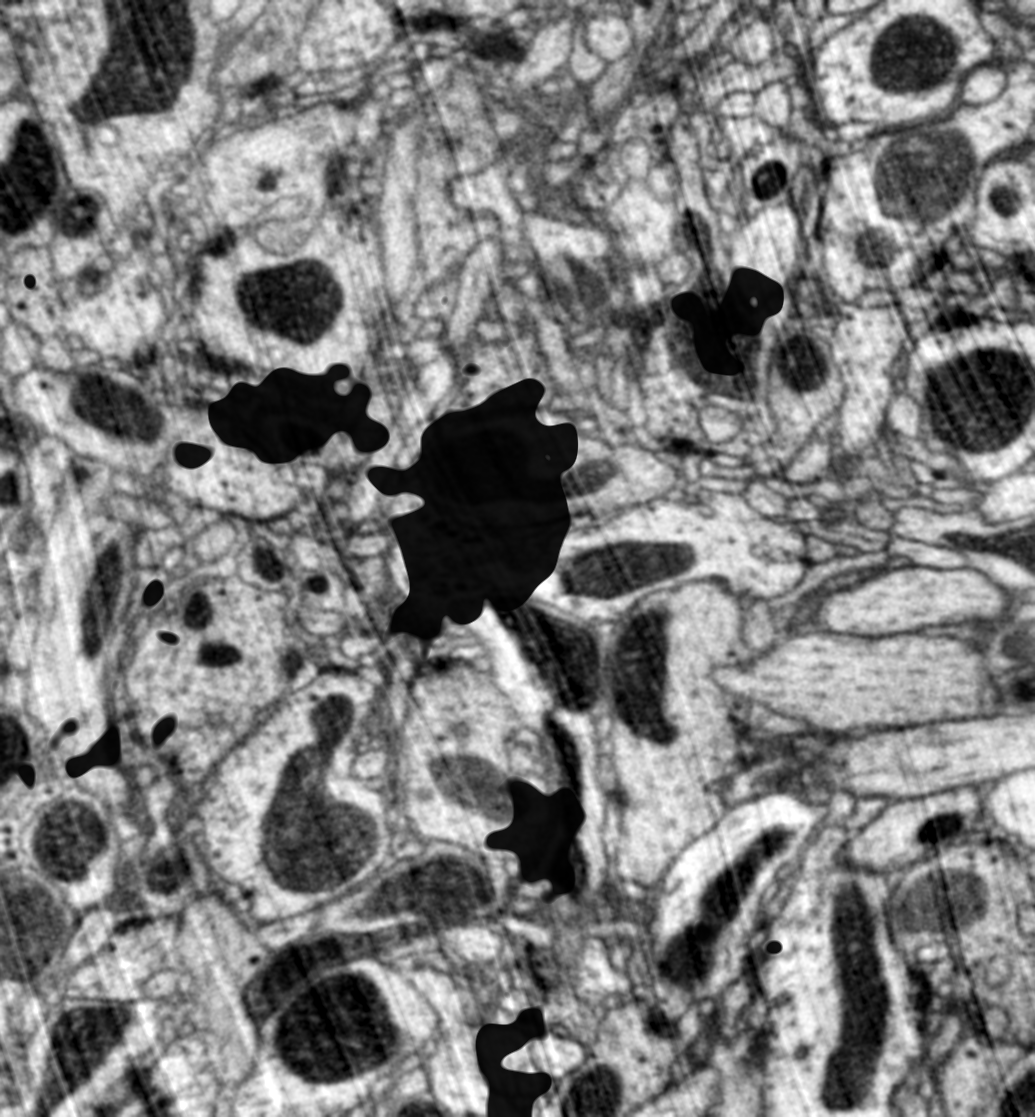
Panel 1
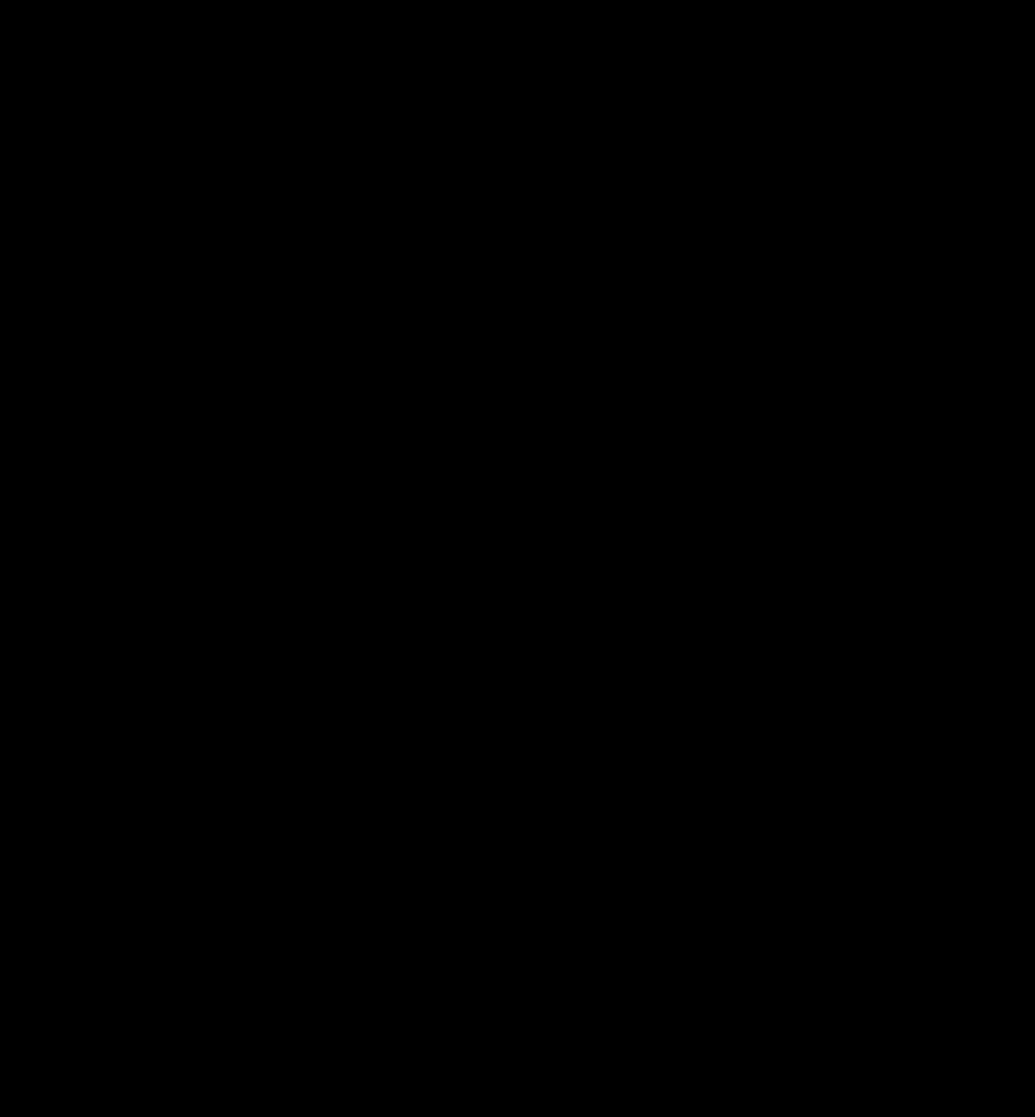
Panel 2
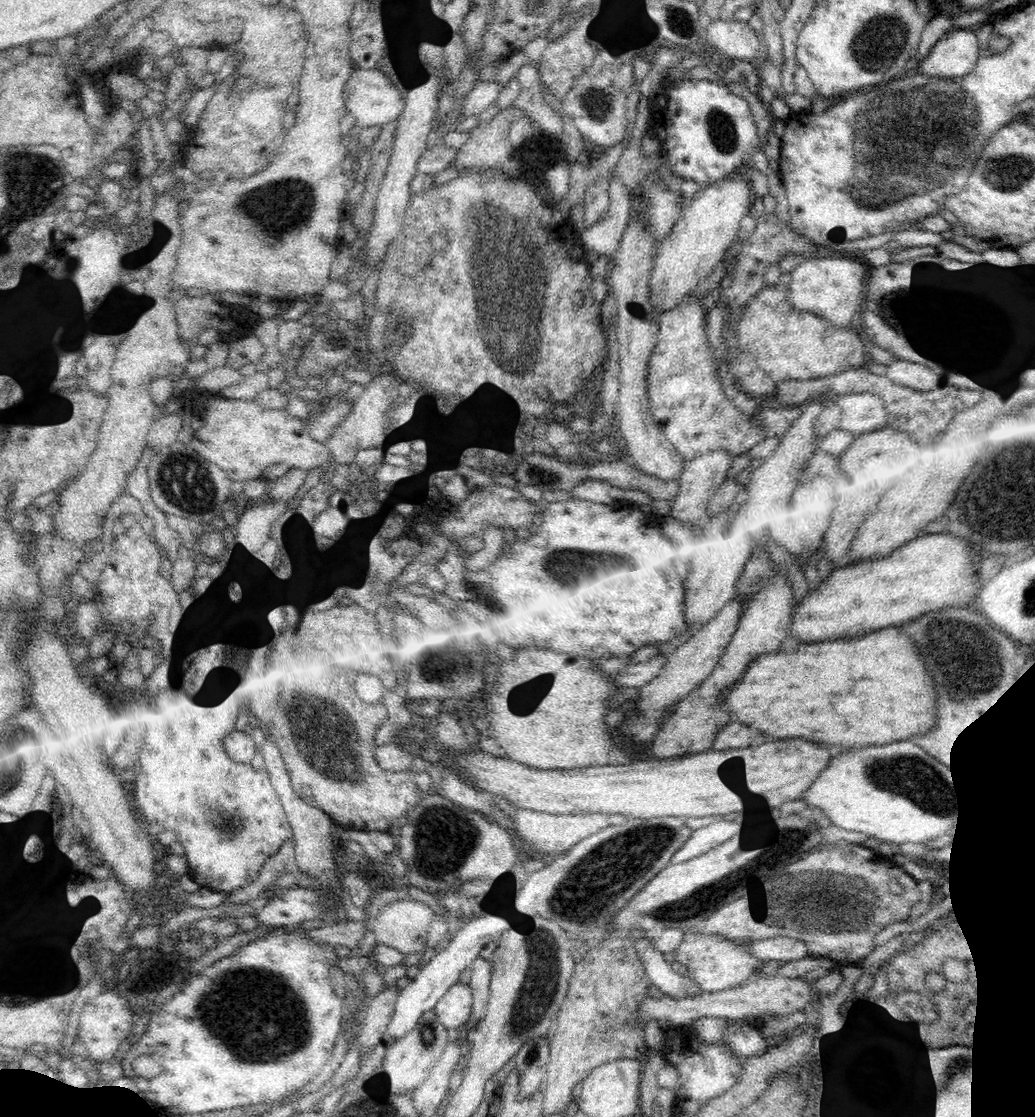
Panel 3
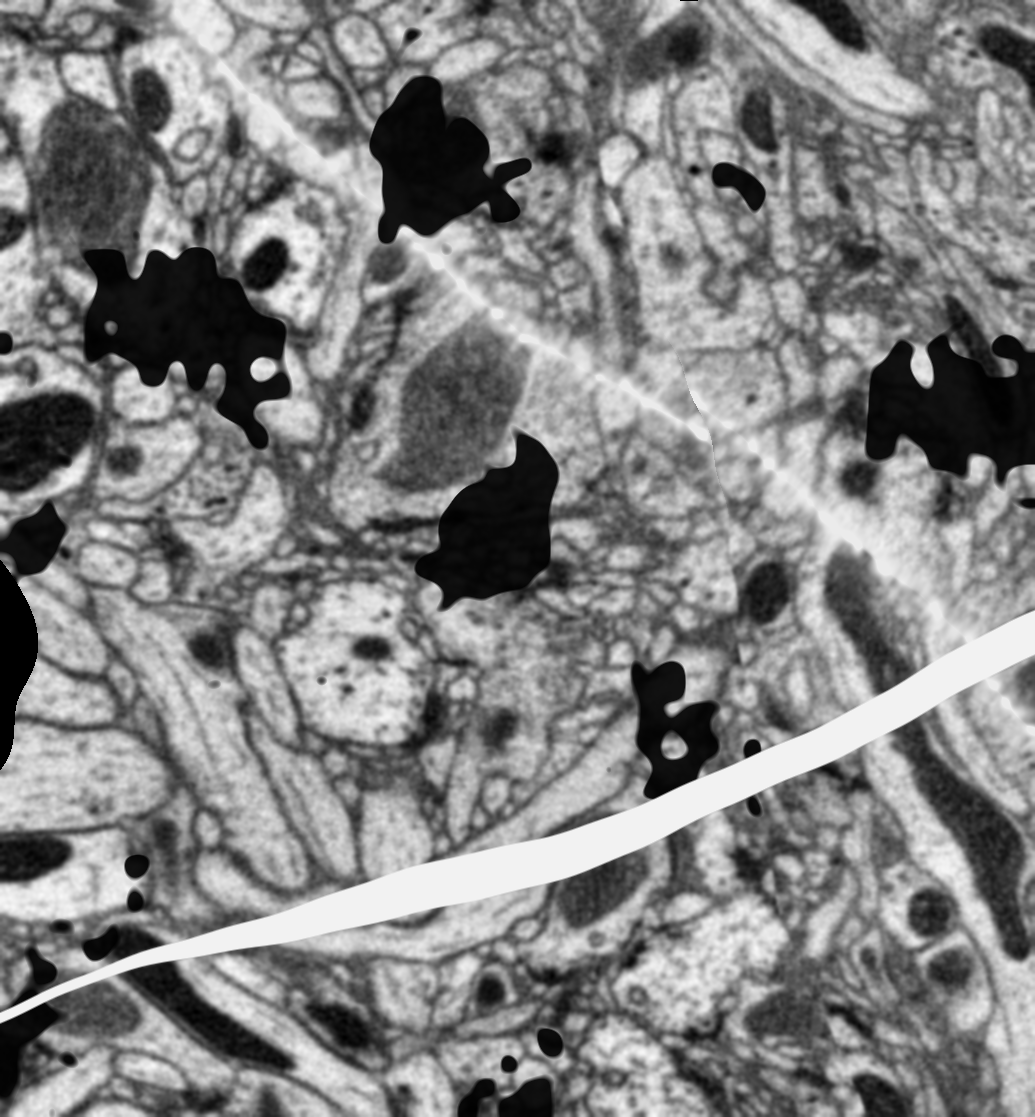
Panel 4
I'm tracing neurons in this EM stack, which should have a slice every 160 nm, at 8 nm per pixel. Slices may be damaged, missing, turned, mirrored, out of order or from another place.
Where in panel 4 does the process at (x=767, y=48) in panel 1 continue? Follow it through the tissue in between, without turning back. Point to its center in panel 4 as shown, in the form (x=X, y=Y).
(x=320, y=98)

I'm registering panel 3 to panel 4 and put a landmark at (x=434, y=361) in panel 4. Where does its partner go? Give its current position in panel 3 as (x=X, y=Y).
(x=538, y=224)

